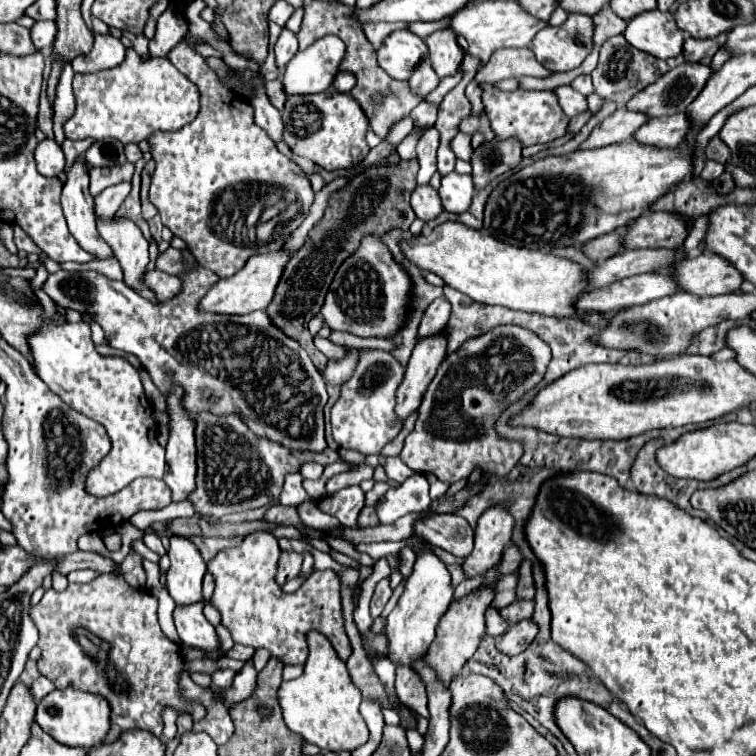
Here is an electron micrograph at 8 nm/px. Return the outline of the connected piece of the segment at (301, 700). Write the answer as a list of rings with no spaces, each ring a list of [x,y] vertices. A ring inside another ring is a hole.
[[[316,629],[306,635],[308,659],[304,673],[298,679],[282,681],[278,689],[278,705],[284,713],[286,725],[304,737],[304,741],[318,745],[322,751],[354,751],[368,741],[368,727],[358,711],[362,695],[350,681],[346,663],[336,655],[330,641]]]

